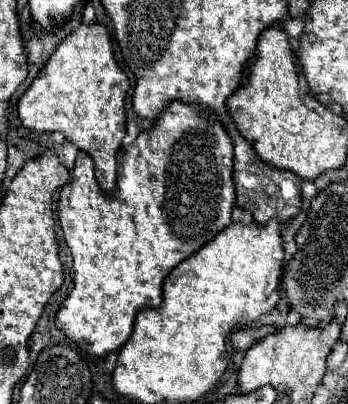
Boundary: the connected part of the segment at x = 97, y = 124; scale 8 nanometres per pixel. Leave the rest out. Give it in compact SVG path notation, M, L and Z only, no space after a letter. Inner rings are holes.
M81 25L55 49L37 79L19 99L23 127L37 133L61 133L95 161L95 177L105 193L117 185L117 151L125 137L123 99L129 89L127 75L113 57L109 33L103 25Z

